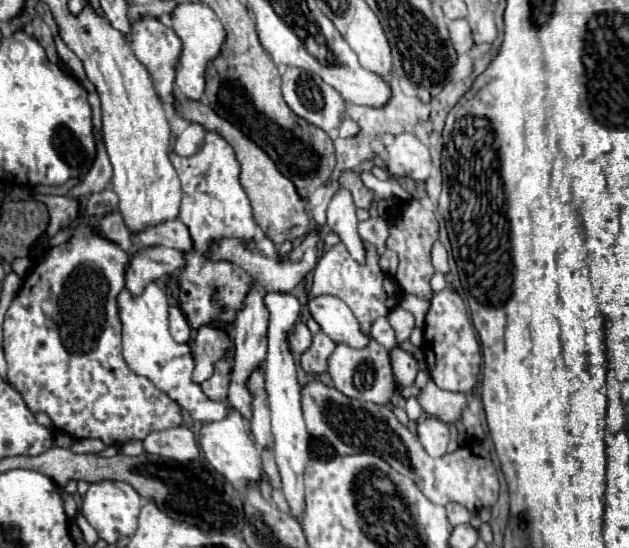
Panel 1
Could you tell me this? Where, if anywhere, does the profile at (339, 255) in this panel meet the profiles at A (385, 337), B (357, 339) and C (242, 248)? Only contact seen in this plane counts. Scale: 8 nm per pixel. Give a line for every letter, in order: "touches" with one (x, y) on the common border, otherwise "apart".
A: touches (374, 320)
B: touches (347, 306)
C: touches (314, 266)

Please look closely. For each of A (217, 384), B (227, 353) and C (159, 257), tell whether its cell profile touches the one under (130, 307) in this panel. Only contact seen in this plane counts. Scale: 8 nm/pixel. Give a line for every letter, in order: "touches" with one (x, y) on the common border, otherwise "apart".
A: touches (209, 396)
B: touches (194, 366)
C: touches (142, 292)

